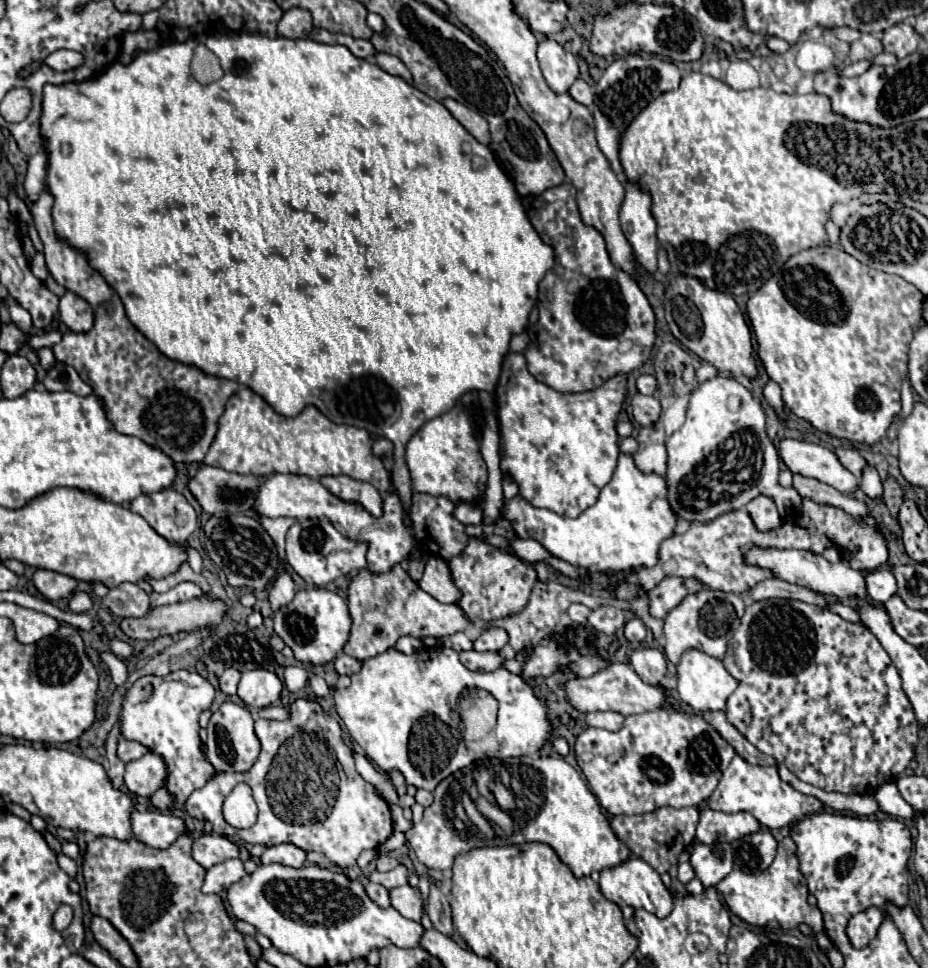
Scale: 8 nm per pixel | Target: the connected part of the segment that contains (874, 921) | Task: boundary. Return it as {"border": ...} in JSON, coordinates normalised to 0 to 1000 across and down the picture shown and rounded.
{"border":[[[935,937],[933,941],[918,945],[914,949],[914,958],[912,958],[912,966],[914,966],[916,974],[922,980],[933,978],[944,968],[950,951],[953,951],[953,941],[948,937]]]}

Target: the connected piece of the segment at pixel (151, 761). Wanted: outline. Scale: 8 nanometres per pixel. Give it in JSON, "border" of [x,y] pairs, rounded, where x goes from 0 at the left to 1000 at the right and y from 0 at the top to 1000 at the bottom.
{"border":[[[157,778],[155,782],[136,788],[134,809],[140,819],[162,823],[166,817],[176,812],[179,796],[177,784],[172,780]]]}

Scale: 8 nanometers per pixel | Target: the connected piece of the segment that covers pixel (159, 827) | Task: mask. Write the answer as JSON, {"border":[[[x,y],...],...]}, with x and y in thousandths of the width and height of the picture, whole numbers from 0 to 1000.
{"border":[[[144,838],[142,840],[142,858],[144,865],[162,875],[181,877],[198,858],[198,848],[188,840],[166,838]]]}

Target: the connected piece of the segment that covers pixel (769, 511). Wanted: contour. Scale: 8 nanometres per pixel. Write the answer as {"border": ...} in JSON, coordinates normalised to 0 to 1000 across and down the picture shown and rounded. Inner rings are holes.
{"border":[[[825,511],[813,513],[804,522],[804,528],[808,530],[808,534],[813,536],[813,542],[817,546],[836,546],[836,542],[841,542],[838,526],[836,526],[834,518],[830,513],[825,513]]]}

